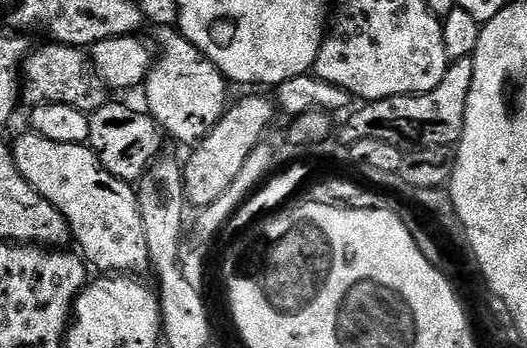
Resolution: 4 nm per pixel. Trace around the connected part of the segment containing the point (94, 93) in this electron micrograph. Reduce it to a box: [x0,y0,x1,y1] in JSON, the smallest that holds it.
[21,41,109,115]

